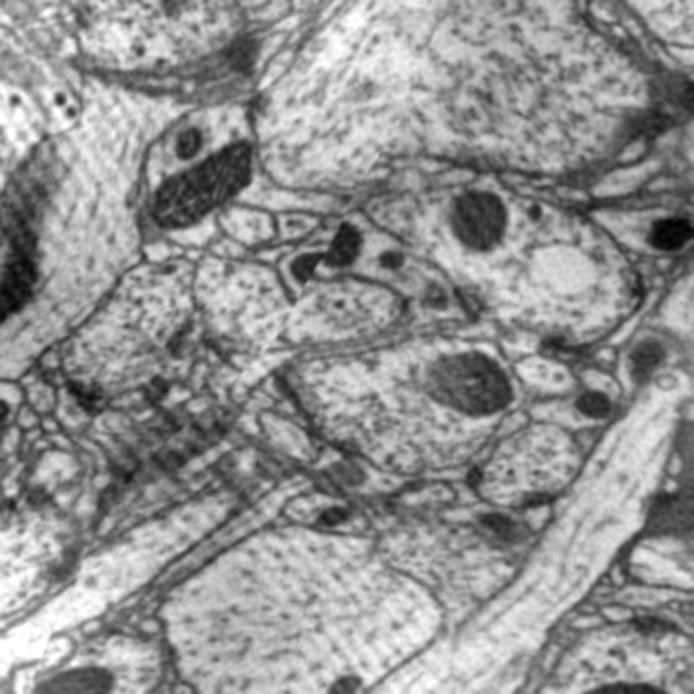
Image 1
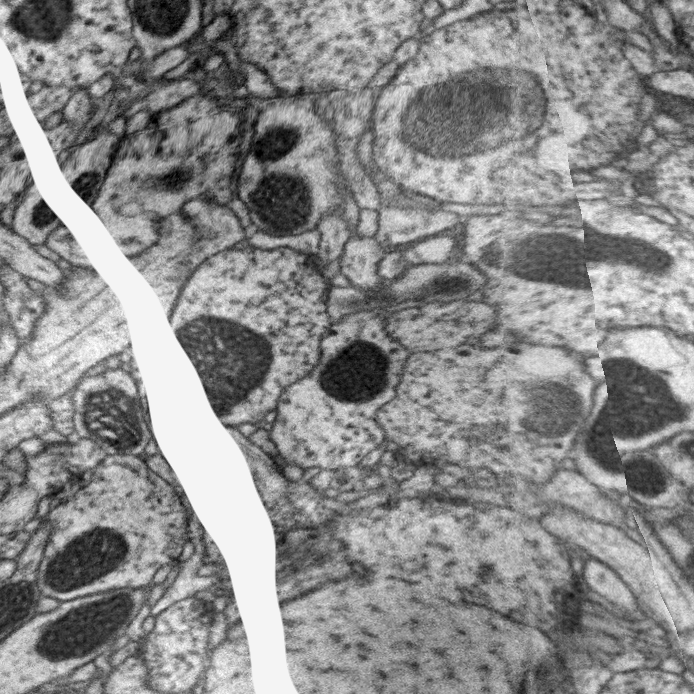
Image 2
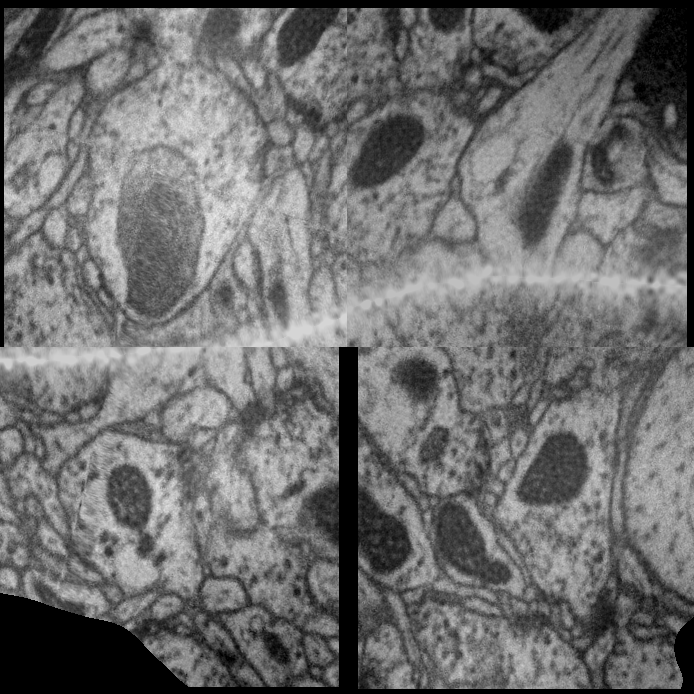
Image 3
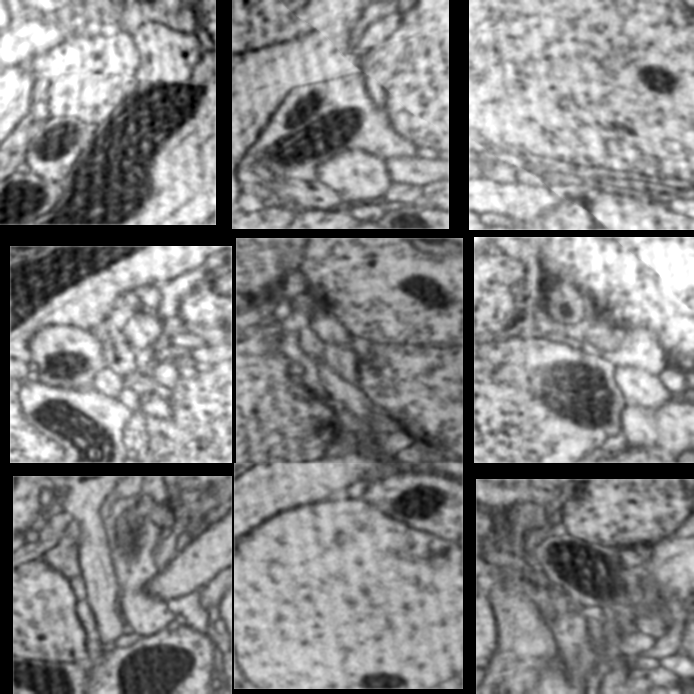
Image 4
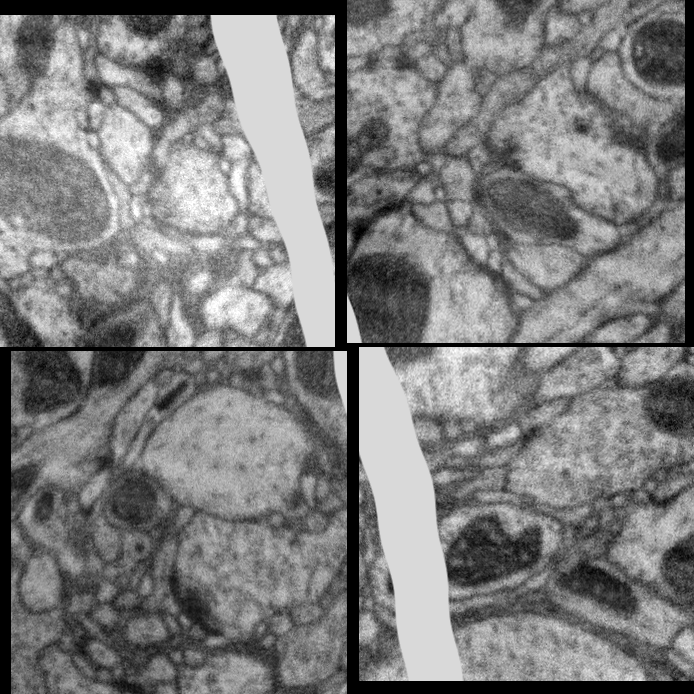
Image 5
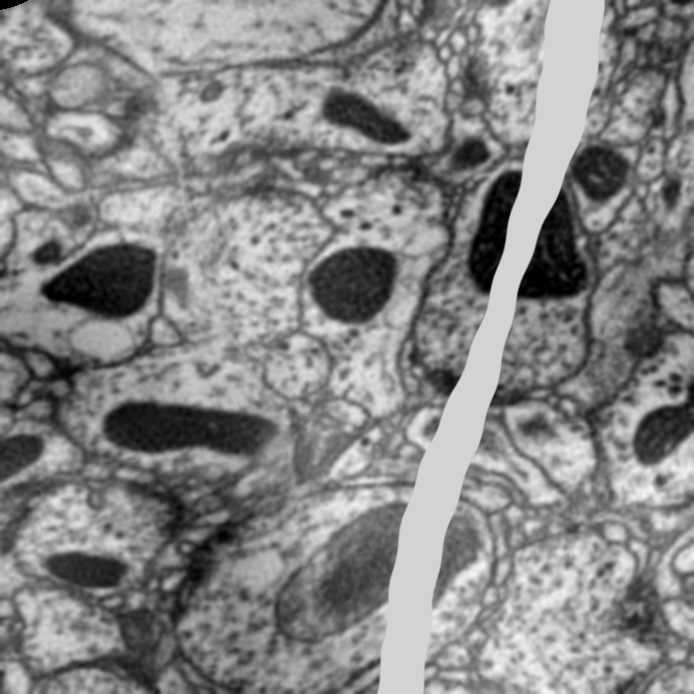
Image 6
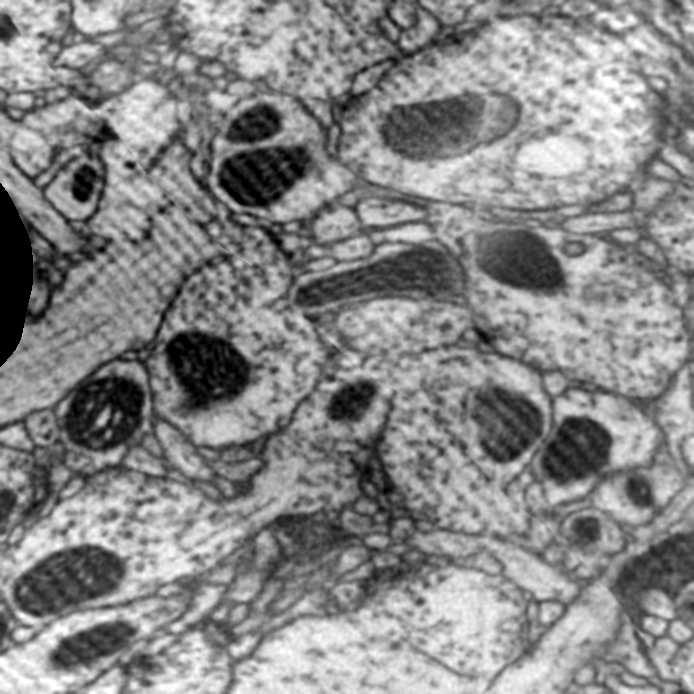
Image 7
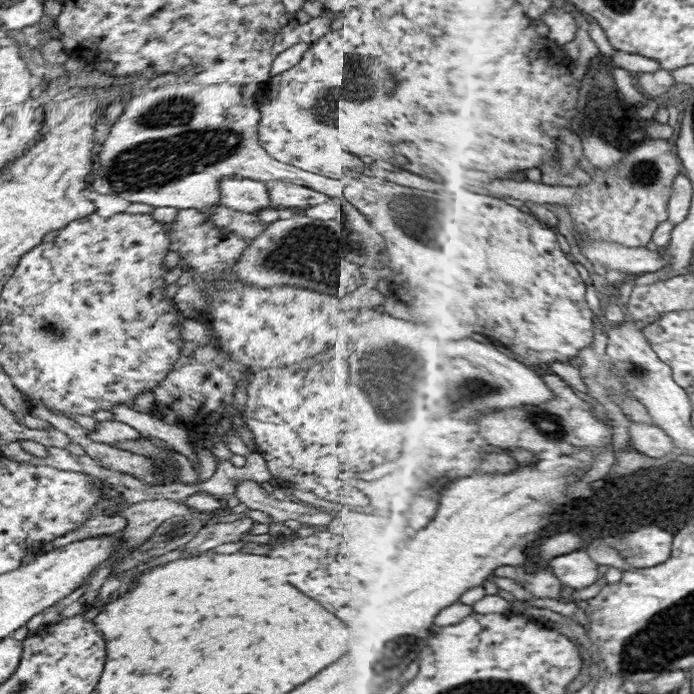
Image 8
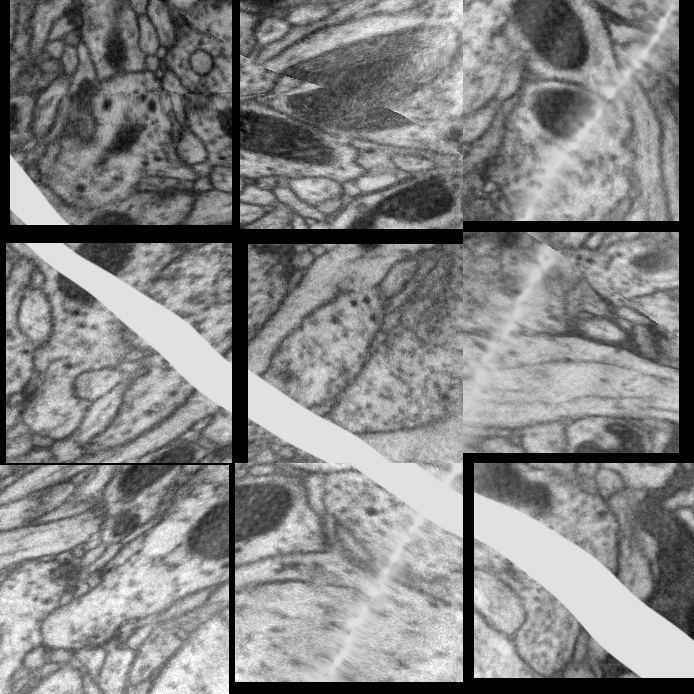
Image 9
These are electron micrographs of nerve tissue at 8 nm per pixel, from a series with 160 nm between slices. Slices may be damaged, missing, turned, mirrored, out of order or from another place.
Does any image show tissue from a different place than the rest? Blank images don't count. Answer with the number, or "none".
5

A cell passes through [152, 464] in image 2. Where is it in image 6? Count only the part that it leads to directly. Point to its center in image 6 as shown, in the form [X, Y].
[473, 148]

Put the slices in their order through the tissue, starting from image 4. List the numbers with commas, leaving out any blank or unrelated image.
4, 1, 8, 7, 2, 6, 3, 9

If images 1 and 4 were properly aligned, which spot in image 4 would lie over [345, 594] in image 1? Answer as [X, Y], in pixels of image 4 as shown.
[400, 594]

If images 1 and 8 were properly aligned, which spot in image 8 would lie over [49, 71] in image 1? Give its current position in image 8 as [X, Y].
[30, 49]

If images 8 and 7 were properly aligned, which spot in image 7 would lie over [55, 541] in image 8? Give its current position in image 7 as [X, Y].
[178, 568]

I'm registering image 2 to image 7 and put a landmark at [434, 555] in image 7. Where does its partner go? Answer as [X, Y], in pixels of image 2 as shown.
[457, 492]

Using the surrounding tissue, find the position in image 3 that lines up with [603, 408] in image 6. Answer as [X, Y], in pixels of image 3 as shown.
[180, 467]

